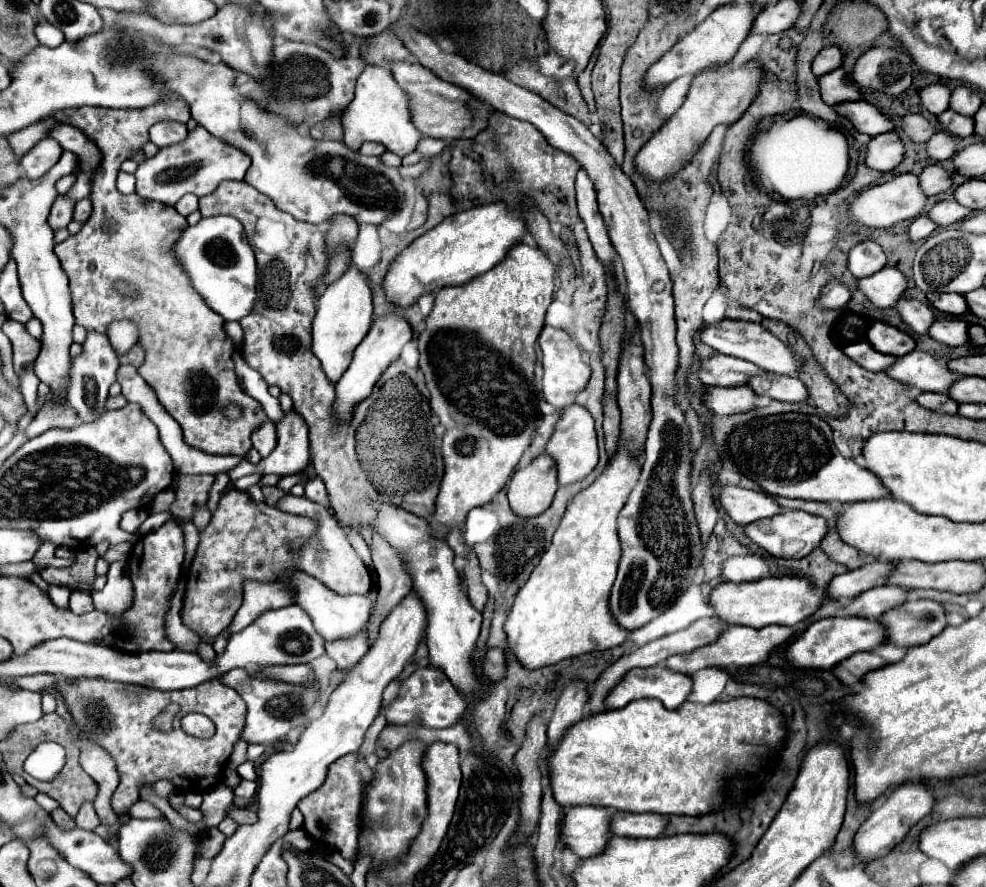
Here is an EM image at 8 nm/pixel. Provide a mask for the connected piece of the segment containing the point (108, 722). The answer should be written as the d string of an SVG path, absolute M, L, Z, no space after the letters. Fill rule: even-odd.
M56 677L56 679L58 679L56 689L62 693L64 703L66 703L68 711L74 719L76 737L100 745L116 761L116 767L118 767L118 773L120 773L120 785L112 795L112 809L114 809L116 815L128 813L128 809L138 801L140 789L144 785L152 785L154 781L160 781L160 779L170 781L180 791L196 789L203 792L216 785L216 783L220 783L226 761L228 761L234 745L242 739L244 715L246 715L244 701L228 685L220 683L220 679L210 679L210 681L204 681L204 683L200 683L192 689L184 689L184 691L152 691L148 687L142 687L142 685L112 683L108 679L64 679L64 677ZM170 703L180 705L180 713L174 717L174 729L170 733L162 733L162 731L152 729L152 719ZM190 711L210 717L212 723L216 725L216 733L208 739L188 735L180 727L180 719Z

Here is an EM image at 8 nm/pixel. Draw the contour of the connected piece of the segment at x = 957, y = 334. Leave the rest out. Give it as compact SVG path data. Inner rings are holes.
M962 319L934 321L928 335L948 347L958 347L968 343L968 323Z

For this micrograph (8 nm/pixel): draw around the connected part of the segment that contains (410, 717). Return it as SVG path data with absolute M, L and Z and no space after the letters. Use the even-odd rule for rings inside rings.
M418 667L408 679L402 681L400 693L386 711L386 719L392 725L422 725L422 727L452 727L466 711L464 697L452 687L448 677L436 667Z

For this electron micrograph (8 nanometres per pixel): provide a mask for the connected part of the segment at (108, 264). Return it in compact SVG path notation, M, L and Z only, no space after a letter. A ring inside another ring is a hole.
M164 97L158 105L146 109L82 107L70 111L58 111L52 117L82 129L102 151L102 161L92 179L92 193L90 193L92 215L76 235L70 235L66 241L54 247L56 257L60 259L60 265L70 279L76 325L82 325L86 331L106 333L112 321L124 321L124 319L132 321L138 327L138 345L146 351L146 359L138 369L138 373L154 389L162 407L180 423L184 441L190 447L198 447L200 451L212 455L246 455L252 449L250 433L258 427L258 423L264 423L268 417L260 417L264 415L264 409L260 407L260 403L256 403L256 399L252 399L242 391L236 379L232 363L234 343L232 339L228 339L224 331L224 319L218 313L214 313L204 303L204 299L200 299L198 291L192 287L192 281L188 279L188 275L184 275L184 267L176 263L174 247L176 239L180 239L180 235L188 227L186 217L182 217L174 207L162 205L158 201L146 201L138 195L122 195L116 189L116 177L122 161L132 159L134 153L142 151L144 143L148 143L150 139L148 131L154 123L160 121L188 123L190 111L186 103L176 97ZM90 265L94 265L94 271L88 269ZM116 281L126 281L138 291L138 295L134 297L120 295L114 287ZM228 403L240 403L242 415L238 419L228 419L222 413Z

